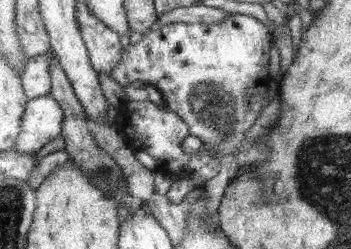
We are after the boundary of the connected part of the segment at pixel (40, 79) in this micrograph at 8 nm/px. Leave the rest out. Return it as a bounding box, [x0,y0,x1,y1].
[21,55,53,99]

